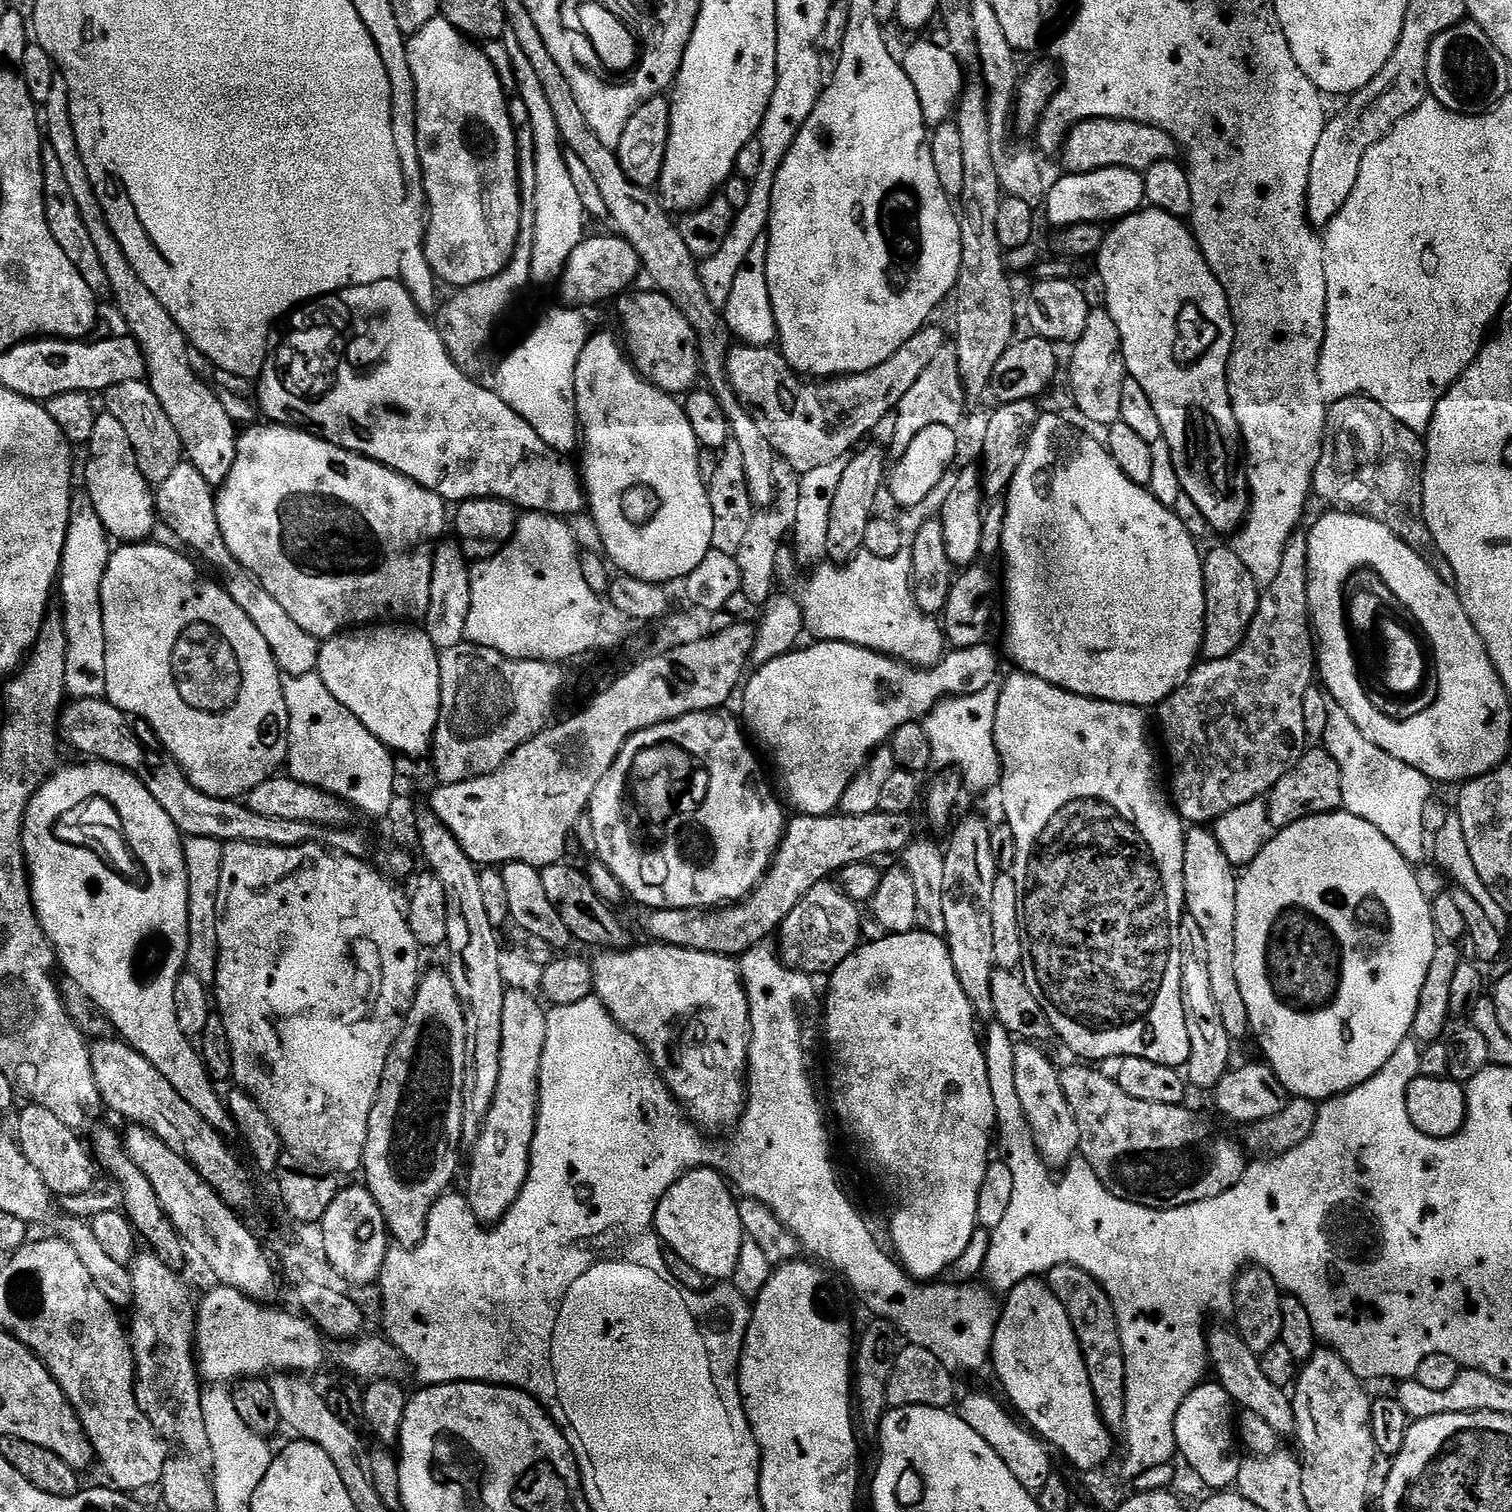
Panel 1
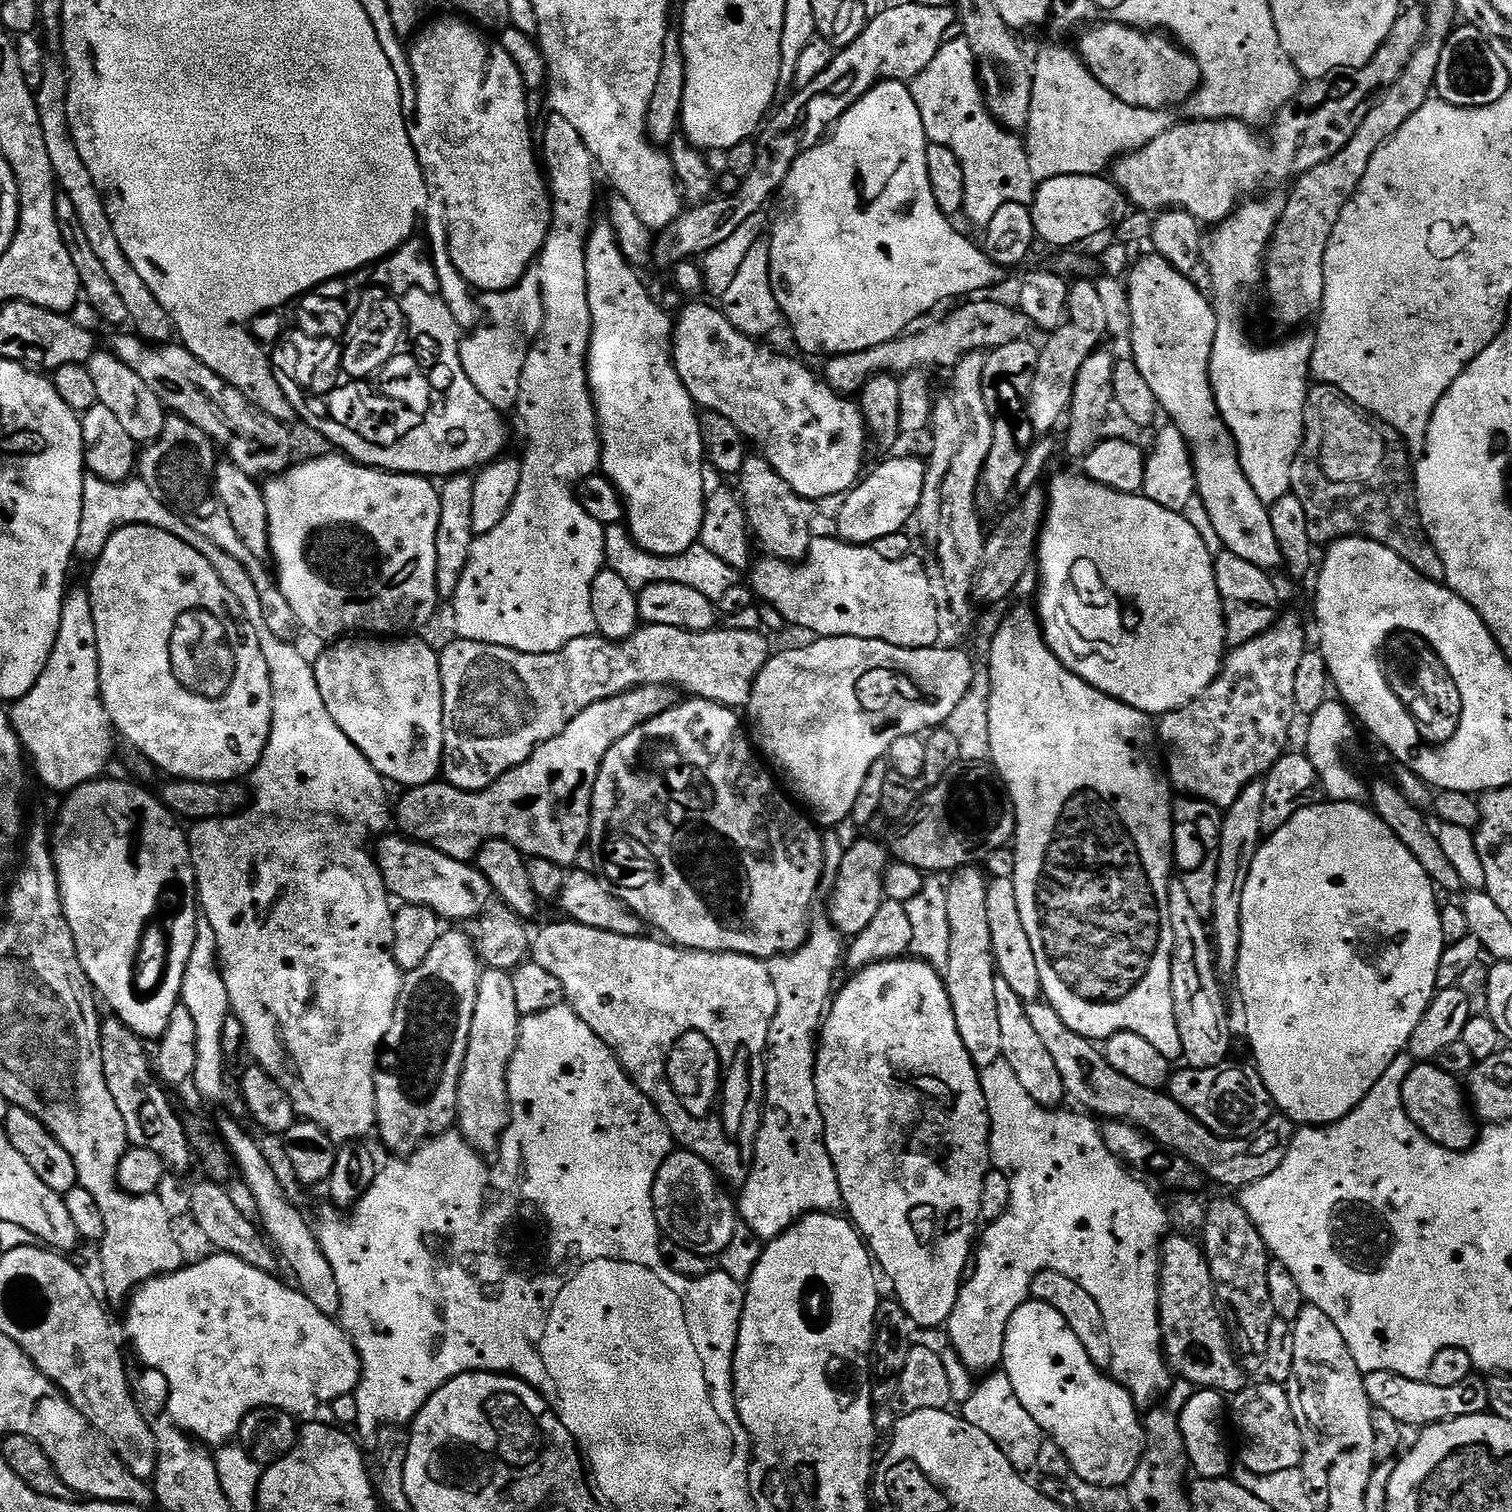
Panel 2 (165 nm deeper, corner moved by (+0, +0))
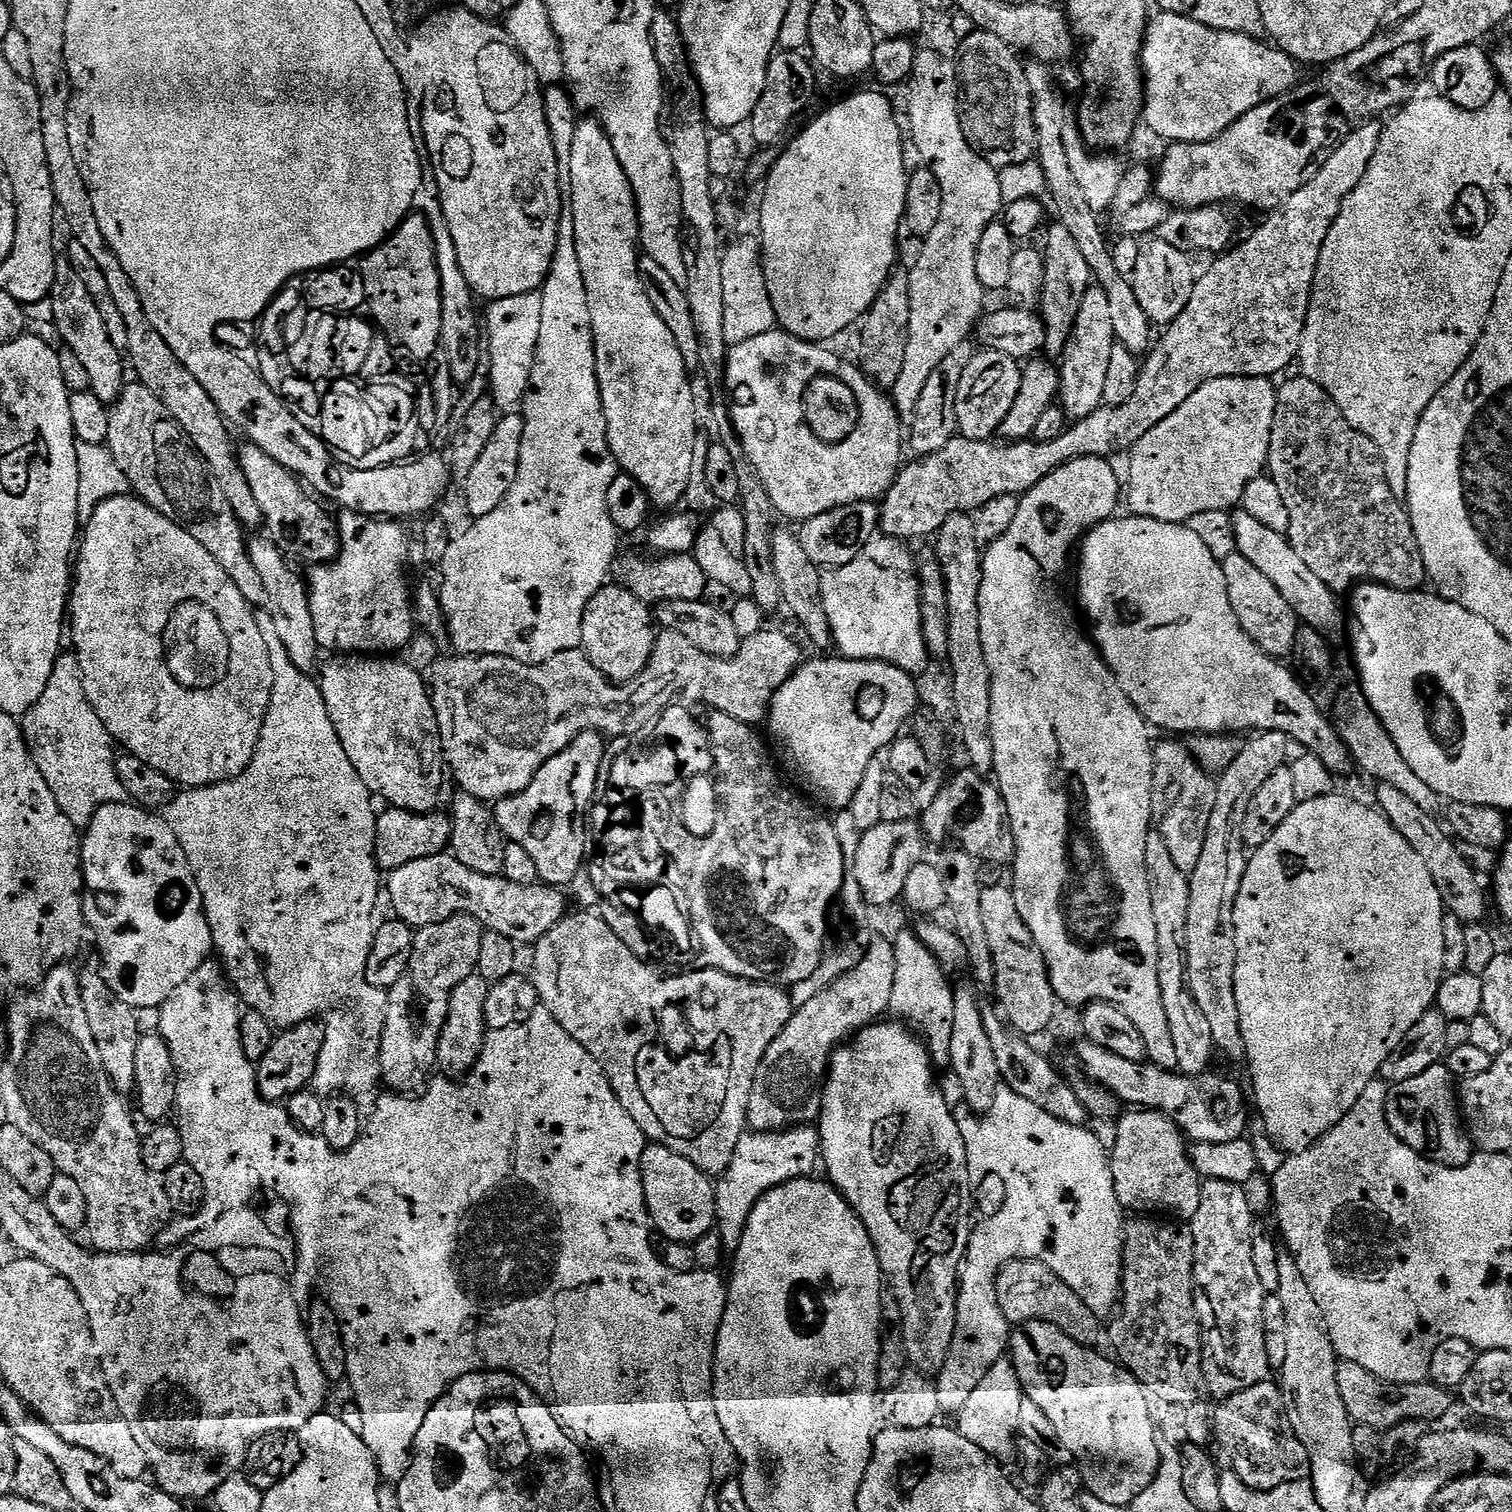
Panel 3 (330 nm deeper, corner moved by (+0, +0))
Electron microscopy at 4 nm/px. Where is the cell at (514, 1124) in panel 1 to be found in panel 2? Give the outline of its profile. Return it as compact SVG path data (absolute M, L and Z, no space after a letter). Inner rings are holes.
M485 967L476 987L476 1005L456 1094L458 1131L464 1141L481 1154L492 1154L499 1149L504 1125L508 1122L508 1063L520 1036L521 1019L514 1002L511 975Z

